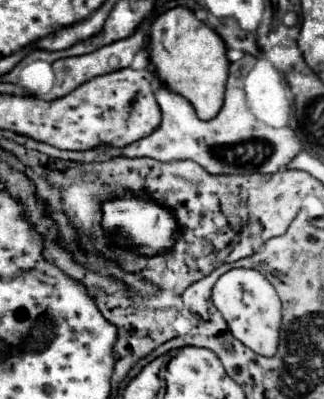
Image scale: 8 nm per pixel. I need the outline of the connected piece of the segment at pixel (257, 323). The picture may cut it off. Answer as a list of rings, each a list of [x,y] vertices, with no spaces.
[[[251,269],[227,271],[215,283],[211,301],[219,309],[219,313],[225,313],[225,321],[235,339],[243,341],[243,345],[257,345],[257,349],[263,349],[263,355],[267,357],[273,357],[277,353],[282,304],[275,287],[259,271],[251,271]]]

